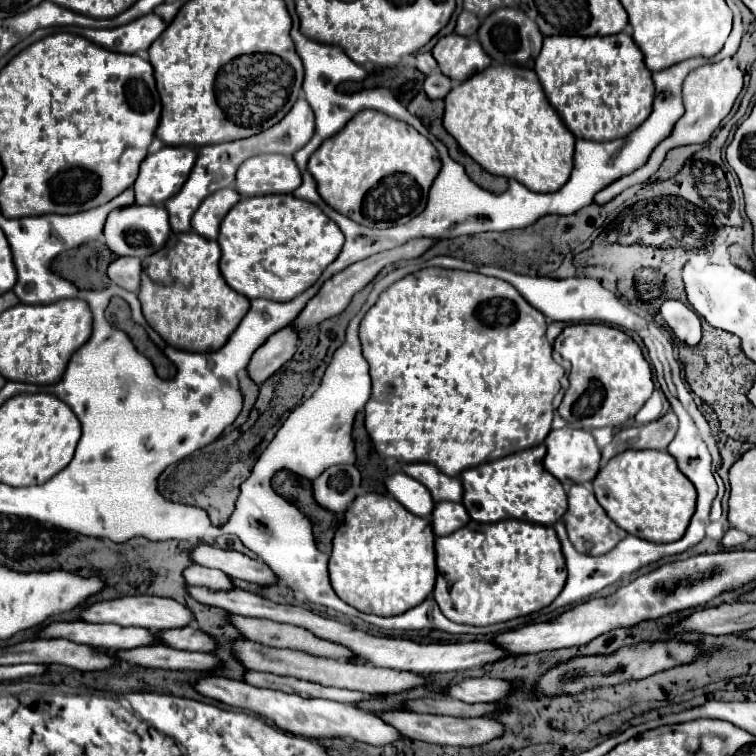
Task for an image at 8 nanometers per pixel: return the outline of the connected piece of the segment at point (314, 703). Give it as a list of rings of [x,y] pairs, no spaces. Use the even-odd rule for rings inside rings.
[[[219,675],[203,677],[201,681],[197,681],[195,689],[201,695],[215,699],[215,701],[221,701],[229,707],[261,715],[263,719],[273,721],[281,731],[287,731],[291,735],[301,735],[305,739],[335,739],[335,737],[345,739],[345,737],[351,737],[355,741],[375,745],[375,747],[403,739],[403,735],[399,731],[395,731],[395,727],[391,727],[379,715],[375,715],[371,711],[361,711],[355,705],[345,705],[345,703],[337,703],[337,701],[329,701],[329,699],[303,699],[299,695],[289,695],[289,693],[273,691],[273,689],[259,689],[259,687],[249,685],[249,683],[233,681],[233,679],[219,677]]]

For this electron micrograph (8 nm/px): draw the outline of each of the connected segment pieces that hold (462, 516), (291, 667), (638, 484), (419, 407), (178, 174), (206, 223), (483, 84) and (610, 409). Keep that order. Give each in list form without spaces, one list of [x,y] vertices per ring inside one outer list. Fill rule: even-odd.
[[[437,503],[431,511],[431,525],[433,533],[439,535],[449,535],[451,531],[457,531],[459,527],[467,525],[471,517],[467,515],[465,507],[461,503]]]
[[[241,639],[235,643],[235,655],[239,661],[253,671],[265,671],[273,675],[285,675],[285,677],[297,677],[305,681],[315,681],[325,687],[339,687],[339,689],[353,689],[353,691],[363,691],[363,693],[401,693],[409,691],[421,685],[427,685],[427,679],[423,675],[411,673],[411,671],[395,671],[395,669],[379,669],[373,663],[345,663],[345,661],[335,661],[335,659],[323,659],[323,657],[313,657],[313,655],[301,655],[301,651],[291,651],[291,649],[273,649],[273,647],[263,647],[261,643],[253,643],[249,639]]]
[[[623,451],[607,461],[593,479],[599,505],[627,533],[651,541],[673,543],[685,535],[695,511],[695,487],[677,469],[667,451]]]
[[[427,267],[417,273],[411,273],[399,281],[395,281],[389,289],[385,289],[377,303],[367,311],[367,315],[361,321],[359,327],[359,339],[363,347],[363,357],[369,363],[369,373],[371,373],[371,397],[365,405],[365,427],[369,431],[369,437],[373,441],[375,451],[385,459],[385,457],[395,457],[405,463],[415,463],[415,461],[425,461],[433,463],[439,467],[449,477],[459,477],[461,471],[471,469],[475,465],[487,463],[501,459],[505,455],[529,449],[531,445],[543,443],[551,429],[553,421],[553,397],[559,393],[561,383],[559,379],[565,375],[563,367],[553,361],[551,357],[551,343],[545,337],[545,317],[531,307],[521,293],[509,285],[507,281],[487,277],[474,271],[449,271],[449,269],[435,269]]]
[[[155,137],[149,146],[145,163],[141,165],[141,171],[135,181],[135,203],[137,205],[161,205],[171,195],[177,195],[183,183],[187,181],[193,165],[195,165],[197,153],[189,146],[167,146]]]
[[[233,187],[221,189],[213,195],[209,195],[199,209],[195,211],[193,219],[191,219],[191,227],[193,231],[197,231],[199,235],[207,237],[207,239],[217,239],[219,235],[219,223],[223,219],[223,215],[227,215],[227,211],[239,201],[239,193]]]
[[[491,65],[487,71],[467,79],[467,83],[453,87],[451,95],[445,99],[443,125],[457,139],[459,147],[493,175],[515,179],[535,193],[557,191],[569,181],[575,137],[559,119],[557,111],[549,105],[533,69],[521,65]]]
[[[595,323],[569,325],[555,339],[553,349],[563,359],[571,361],[569,389],[557,409],[571,427],[587,431],[597,427],[621,427],[625,421],[635,417],[653,393],[649,363],[639,345],[617,327]]]

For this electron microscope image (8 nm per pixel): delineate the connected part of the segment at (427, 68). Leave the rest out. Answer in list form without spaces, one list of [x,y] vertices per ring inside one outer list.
[[[427,51],[427,53],[417,53],[417,69],[423,73],[423,75],[431,75],[433,71],[437,71],[437,61],[433,59],[433,55]]]

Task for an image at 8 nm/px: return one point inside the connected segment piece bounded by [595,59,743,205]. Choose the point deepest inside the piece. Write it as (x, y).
(709, 92)

